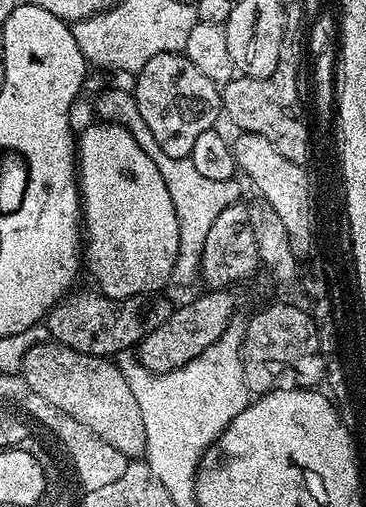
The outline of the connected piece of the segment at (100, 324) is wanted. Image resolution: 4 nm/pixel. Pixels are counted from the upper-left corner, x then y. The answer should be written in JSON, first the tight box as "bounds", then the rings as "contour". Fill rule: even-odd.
{"bounds":[44,291,172,358],"contour":[[[97,291],[78,292],[67,293],[57,305],[53,305],[44,318],[44,324],[53,340],[84,355],[113,358],[123,351],[133,350],[145,337],[152,335],[152,331],[156,331],[156,327],[160,327],[160,323],[164,323],[172,312],[172,304],[162,291],[132,295],[123,301]]]}

